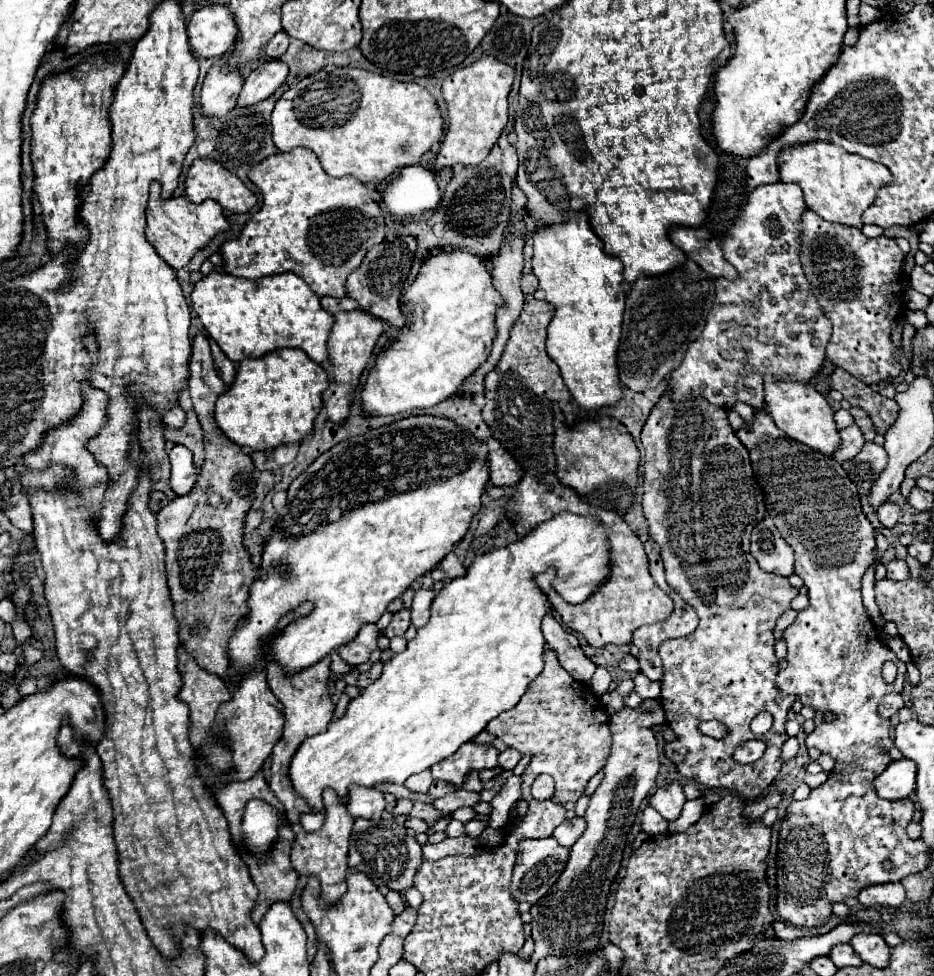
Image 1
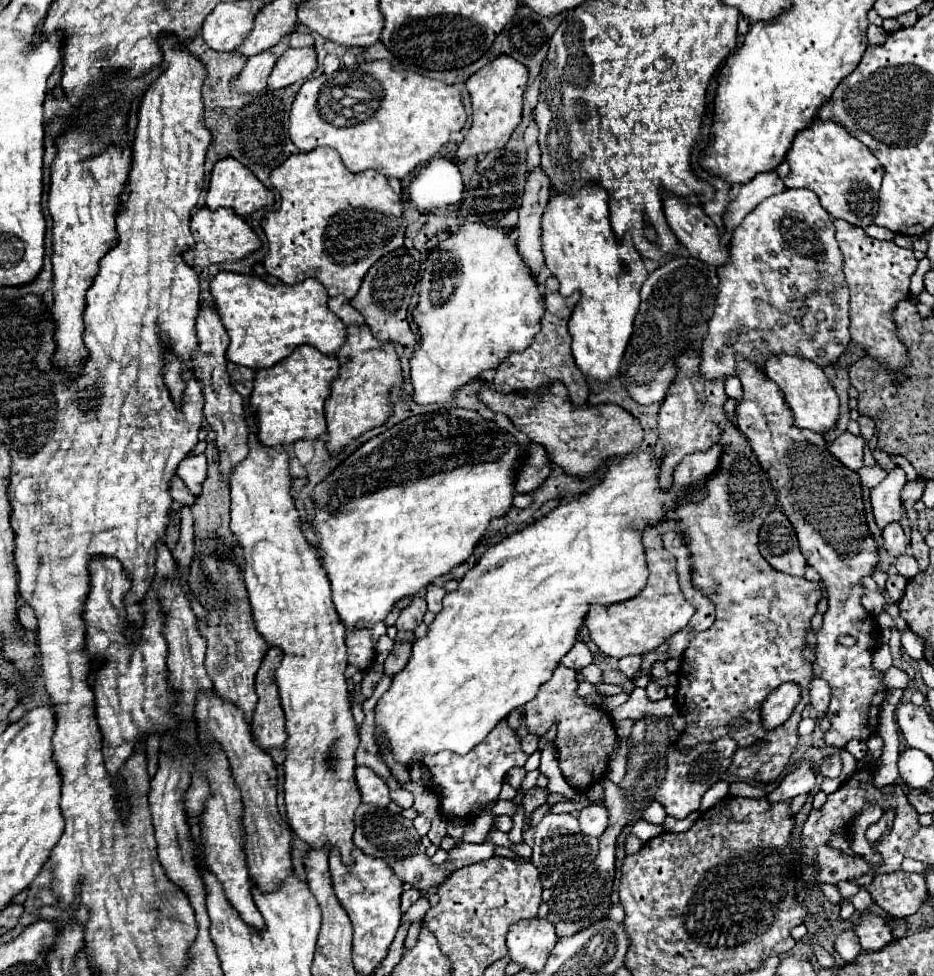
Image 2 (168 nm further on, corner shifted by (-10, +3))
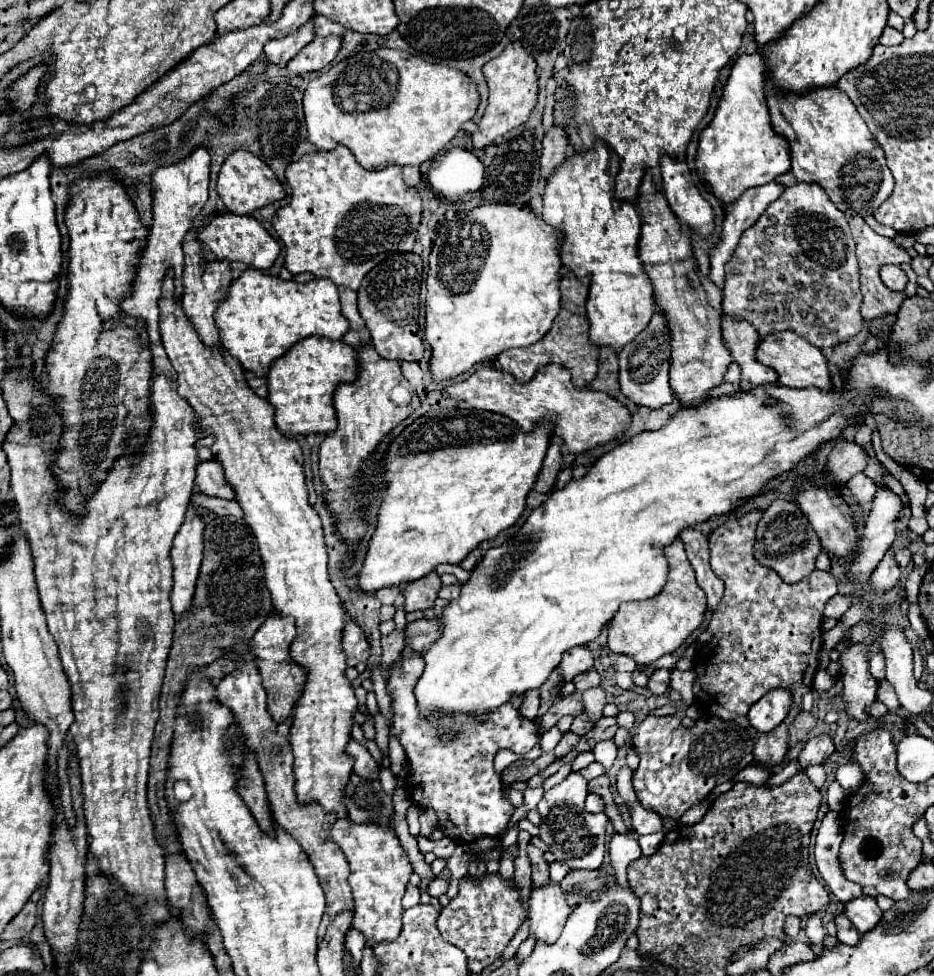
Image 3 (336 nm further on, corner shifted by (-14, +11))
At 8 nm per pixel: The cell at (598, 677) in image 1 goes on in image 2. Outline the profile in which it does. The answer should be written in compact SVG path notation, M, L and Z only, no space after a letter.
M588 665L584 671L576 673L578 681L588 681L588 683L602 683L602 671L596 665Z

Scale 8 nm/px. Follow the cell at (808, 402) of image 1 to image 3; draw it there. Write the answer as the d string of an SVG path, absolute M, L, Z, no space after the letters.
M782 331L778 335L768 335L764 341L760 341L756 359L760 363L772 367L778 373L778 383L782 383L786 387L818 387L822 391L834 389L824 353L818 347L814 347L812 343L804 341L794 331Z

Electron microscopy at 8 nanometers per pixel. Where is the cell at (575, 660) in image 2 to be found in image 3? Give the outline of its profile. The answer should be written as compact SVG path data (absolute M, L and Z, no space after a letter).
M588 647L568 649L568 651L562 655L562 663L560 663L562 677L564 677L566 681L570 681L570 679L576 677L578 673L588 671L592 665L594 665L594 655L592 655L592 651L590 651Z

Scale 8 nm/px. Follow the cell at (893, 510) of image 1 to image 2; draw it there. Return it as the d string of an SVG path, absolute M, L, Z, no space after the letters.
M900 523L896 525L888 525L882 533L882 541L884 541L884 549L892 555L892 557L898 557L898 555L904 555L906 553L906 547L910 543L908 535L902 531Z

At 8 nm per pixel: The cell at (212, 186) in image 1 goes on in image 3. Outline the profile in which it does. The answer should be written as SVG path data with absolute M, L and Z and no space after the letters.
M234 151L224 161L220 175L218 175L216 193L222 199L222 203L226 205L226 209L230 213L238 213L238 215L250 215L252 211L256 211L264 205L270 205L274 201L280 201L286 195L284 187L272 173L272 169L264 161L260 161L258 157L254 157L252 153L246 153L246 151Z

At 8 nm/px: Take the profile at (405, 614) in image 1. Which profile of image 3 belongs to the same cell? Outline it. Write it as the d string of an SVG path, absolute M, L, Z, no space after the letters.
M436 571L428 573L420 581L408 583L406 589L404 589L404 597L406 597L404 609L406 609L406 613L424 611L424 609L434 607L434 601L438 597L438 589L440 589L440 577L436 575Z

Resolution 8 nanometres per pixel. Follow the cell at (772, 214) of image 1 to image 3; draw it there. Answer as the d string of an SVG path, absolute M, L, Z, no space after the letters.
M814 183L790 185L784 189L784 193L776 201L772 201L768 205L766 213L762 213L762 217L750 229L746 229L746 233L742 233L742 241L738 243L732 259L726 263L726 277L724 277L724 289L722 289L722 313L728 317L734 317L734 319L750 321L750 325L754 325L754 329L758 331L760 339L764 339L766 335L776 335L780 331L794 331L800 337L804 337L808 343L816 345L818 349L836 347L838 343L846 343L862 329L862 323L864 323L860 317L862 293L860 293L860 283L858 283L858 261L856 261L854 249L856 249L856 245L852 241L848 221L846 221L844 213L840 209L836 209L834 203L828 199L826 191Z

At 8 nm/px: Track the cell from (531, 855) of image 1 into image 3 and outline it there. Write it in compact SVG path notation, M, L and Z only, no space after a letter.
M570 773L560 785L548 789L538 803L542 815L540 839L550 847L556 861L568 863L572 869L598 869L606 853L606 825L608 815L592 815L584 809L584 799L588 795L586 779L578 773Z

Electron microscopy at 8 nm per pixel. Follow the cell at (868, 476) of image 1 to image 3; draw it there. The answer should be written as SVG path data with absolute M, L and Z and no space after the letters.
M858 473L858 475L854 475L854 477L846 483L846 487L852 491L854 501L862 505L864 515L868 515L872 497L874 497L874 493L876 493L876 483L874 483L874 479L866 477L866 473Z

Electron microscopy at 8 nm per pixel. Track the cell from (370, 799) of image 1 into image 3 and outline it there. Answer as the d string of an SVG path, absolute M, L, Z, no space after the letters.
M350 741L350 745L346 747L346 753L354 755L354 773L358 773L360 777L368 777L368 779L378 779L380 775L380 765L378 761L368 753L368 749L364 745L360 745L358 741Z

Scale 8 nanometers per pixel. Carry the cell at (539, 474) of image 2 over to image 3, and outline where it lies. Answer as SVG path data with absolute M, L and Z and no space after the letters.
M552 441L550 447L548 447L548 453L544 457L544 465L538 473L538 479L534 483L534 491L540 491L540 493L548 493L556 481L556 475L560 471L560 465L562 465L562 455L560 455L560 443Z

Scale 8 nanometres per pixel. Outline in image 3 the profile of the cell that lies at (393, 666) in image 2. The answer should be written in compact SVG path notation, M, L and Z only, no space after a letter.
M420 619L406 625L406 649L412 653L422 653L434 643L440 635L440 621Z

